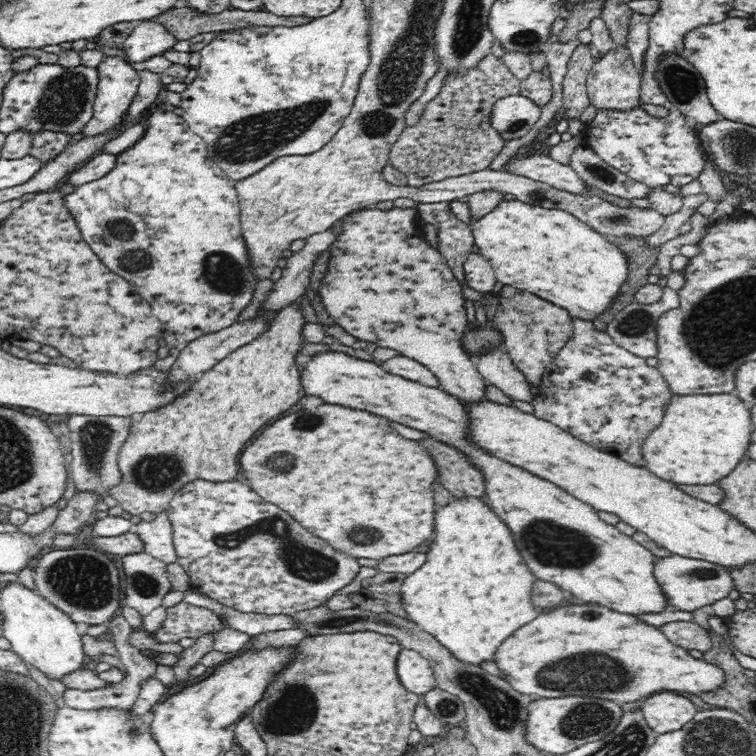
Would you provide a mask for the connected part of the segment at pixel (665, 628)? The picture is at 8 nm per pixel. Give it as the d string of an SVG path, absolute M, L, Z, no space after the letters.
M694 621L671 622L659 627L672 644L681 646L687 651L700 650L705 653L713 647L711 635Z

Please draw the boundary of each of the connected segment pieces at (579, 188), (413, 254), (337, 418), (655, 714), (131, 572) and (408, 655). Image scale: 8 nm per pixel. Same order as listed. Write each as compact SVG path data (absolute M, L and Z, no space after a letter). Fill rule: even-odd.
M534 154L520 157L506 163L503 170L572 194L592 194L587 187L588 184L570 165L553 160L548 155Z
M393 207L389 210L380 210L377 208L362 208L358 211L354 211L338 220L332 227L336 227L338 232L334 236L334 242L330 244L329 248L326 248L328 252L328 264L326 264L326 275L321 282L319 289L319 295L322 298L322 303L325 306L326 312L334 320L334 324L341 326L348 334L356 336L357 341L364 340L376 346L371 346L371 348L381 347L388 348L396 351L398 356L402 354L404 357L408 357L417 360L422 363L422 366L428 367L434 376L438 379L439 388L442 391L455 396L461 401L478 402L478 400L484 400L484 388L486 388L487 382L482 378L482 375L478 372L476 368L475 359L471 354L466 351L463 344L464 335L466 330L468 330L467 325L467 307L465 302L467 301L463 296L463 288L458 280L453 276L452 269L448 264L448 261L438 249L434 249L428 244L428 241L424 239L425 232L423 226L418 223L417 209L412 208L398 208Z
M322 404L318 408L312 408L312 410L296 411L294 414L284 416L277 422L274 422L268 428L264 428L260 436L256 436L252 444L246 445L241 456L239 457L240 466L242 472L247 478L247 484L252 487L254 492L257 492L266 500L266 502L272 502L276 504L280 510L286 510L294 520L298 520L308 532L312 532L314 536L326 540L330 546L336 550L342 551L347 555L354 558L372 558L372 560L382 560L387 556L396 556L410 552L416 548L419 544L424 543L424 540L428 540L434 532L434 492L432 492L432 484L434 480L437 480L436 472L437 468L434 466L433 458L430 458L430 454L420 446L416 444L414 440L406 440L402 438L400 434L396 434L388 422L380 416L374 416L370 412L362 412L362 410L352 410L352 408L342 408L342 406L334 406L334 404ZM278 458L284 458L286 466L282 468L274 468L272 464L278 460Z
M661 692L646 697L641 711L645 723L658 735L680 730L697 713L692 701L673 692Z
M146 551L123 556L122 566L124 567L124 582L126 582L122 594L124 604L136 609L142 615L143 620L152 609L158 608L163 604L163 598L166 594L174 590L167 575L168 566Z
M402 649L398 656L398 676L400 682L410 692L425 695L437 687L437 672L419 652Z

